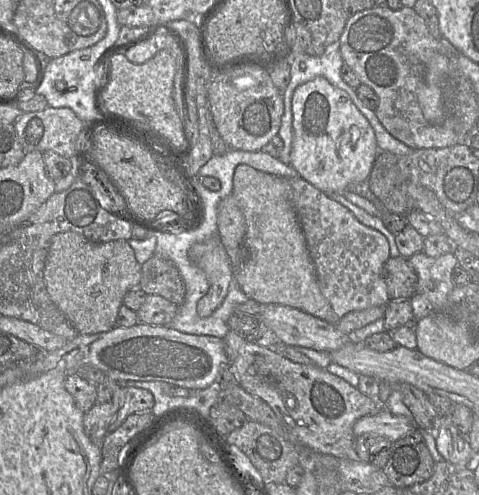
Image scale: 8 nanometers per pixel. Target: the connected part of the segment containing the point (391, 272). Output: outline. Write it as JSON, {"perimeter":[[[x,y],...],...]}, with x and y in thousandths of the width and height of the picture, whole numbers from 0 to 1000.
{"perimeter":[[[814,519],[797,543],[797,562],[810,584],[814,606],[856,604],[871,592],[873,558],[852,523]]]}

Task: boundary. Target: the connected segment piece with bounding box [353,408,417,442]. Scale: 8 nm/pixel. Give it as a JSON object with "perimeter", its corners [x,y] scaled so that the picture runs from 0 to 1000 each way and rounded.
{"perimeter":[[[800,824],[787,834],[749,844],[739,855],[737,875],[743,885],[760,877],[791,879],[825,893],[866,865],[866,855],[856,846],[823,838]]]}

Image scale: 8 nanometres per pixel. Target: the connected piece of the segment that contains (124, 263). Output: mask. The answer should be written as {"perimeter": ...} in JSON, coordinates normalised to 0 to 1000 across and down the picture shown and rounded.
{"perimeter":[[[127,469],[106,481],[92,541],[96,584],[167,677],[225,671],[242,661],[259,598],[288,582],[292,566],[294,535],[261,485],[205,491],[157,469]]]}

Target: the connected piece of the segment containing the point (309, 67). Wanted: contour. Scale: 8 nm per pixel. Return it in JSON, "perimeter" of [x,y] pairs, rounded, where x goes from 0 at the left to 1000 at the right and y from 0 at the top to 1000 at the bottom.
{"perimeter":[[[701,83],[681,93],[681,99],[670,113],[649,113],[641,107],[610,107],[610,111],[601,119],[601,125],[605,129],[605,166],[591,186],[593,226],[587,240],[587,255],[578,271],[593,287],[591,303],[587,305],[587,311],[580,321],[597,333],[605,333],[608,327],[605,309],[612,287],[610,196],[616,180],[624,172],[630,172],[643,164],[653,162],[660,156],[670,154],[685,162],[693,172],[720,184],[737,204],[739,212],[743,212],[747,204],[754,204],[747,198],[743,186],[737,186],[733,180],[729,180],[724,168],[720,168],[712,156],[712,137],[718,129],[718,123],[710,107],[708,83]]]}

